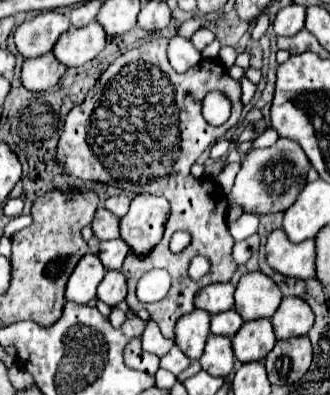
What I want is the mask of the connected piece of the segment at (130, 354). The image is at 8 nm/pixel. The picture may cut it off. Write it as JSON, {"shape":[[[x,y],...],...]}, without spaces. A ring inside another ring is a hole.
{"shape":[[[141,337],[134,338],[125,348],[125,364],[133,370],[147,372],[155,376],[159,368],[159,358],[151,356],[151,353],[144,352],[141,348]]]}

